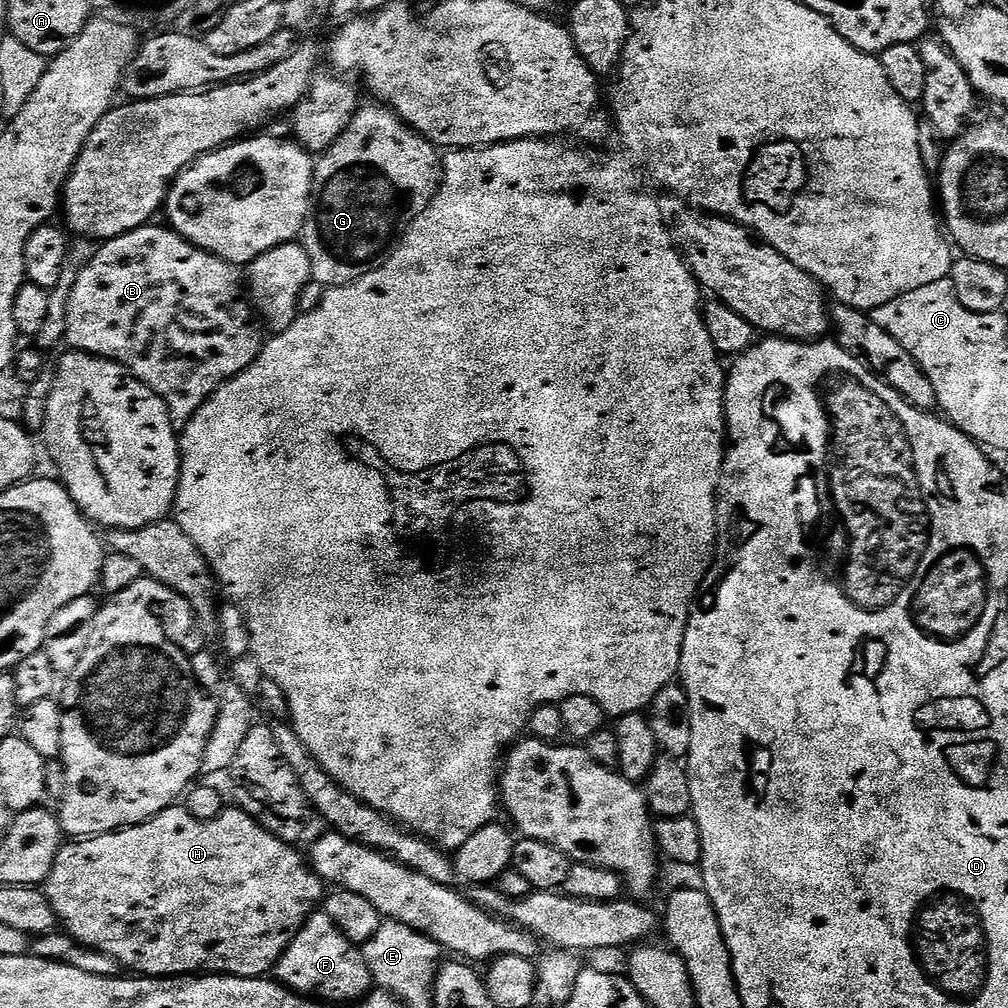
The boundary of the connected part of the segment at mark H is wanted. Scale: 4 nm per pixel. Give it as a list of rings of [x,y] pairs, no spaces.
[[[173,806],[162,810],[156,816],[133,828],[119,828],[116,832],[107,832],[101,836],[90,836],[68,842],[60,849],[48,879],[43,885],[43,892],[48,896],[57,921],[63,931],[88,948],[102,954],[110,954],[120,963],[121,969],[139,974],[144,978],[175,978],[189,974],[223,974],[225,976],[255,976],[264,978],[275,969],[278,958],[290,946],[290,942],[300,933],[308,917],[321,907],[326,895],[326,885],[315,872],[309,861],[295,852],[293,845],[280,840],[239,806],[225,807],[213,820],[199,820],[188,813],[187,807]]]

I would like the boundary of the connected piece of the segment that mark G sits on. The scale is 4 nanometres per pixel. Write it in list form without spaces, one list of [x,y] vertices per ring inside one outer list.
[[[376,102],[369,105],[369,108],[356,109],[342,138],[338,138],[338,142],[323,152],[314,164],[310,205],[314,215],[310,214],[304,220],[302,243],[310,258],[312,279],[325,289],[353,284],[358,278],[381,268],[409,226],[430,207],[444,178],[441,149],[425,136],[418,135],[391,108]]]

